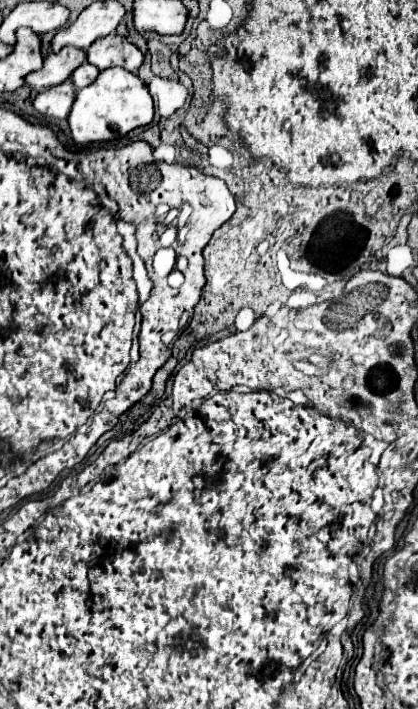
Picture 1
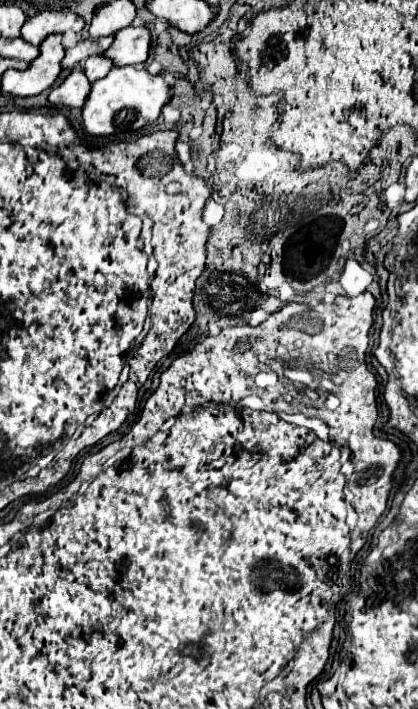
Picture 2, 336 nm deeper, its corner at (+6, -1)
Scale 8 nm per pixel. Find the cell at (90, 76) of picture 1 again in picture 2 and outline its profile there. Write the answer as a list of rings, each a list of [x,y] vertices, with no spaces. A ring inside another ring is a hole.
[[[92,56],[92,58],[84,60],[84,64],[82,64],[82,70],[84,70],[84,74],[88,76],[90,82],[104,78],[110,72],[110,68],[112,68],[112,60],[108,60],[104,56]]]

